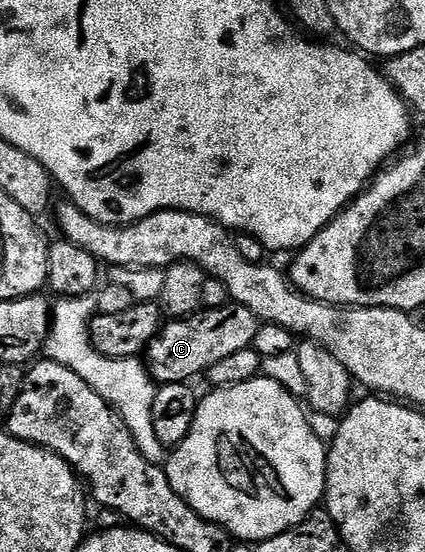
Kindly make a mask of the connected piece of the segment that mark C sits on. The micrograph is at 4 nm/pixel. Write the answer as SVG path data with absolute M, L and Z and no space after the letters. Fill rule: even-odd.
M233 301L222 307L199 309L186 319L175 319L159 326L144 350L144 366L155 384L189 384L197 375L205 376L212 365L232 353L249 351L260 326L252 309Z

